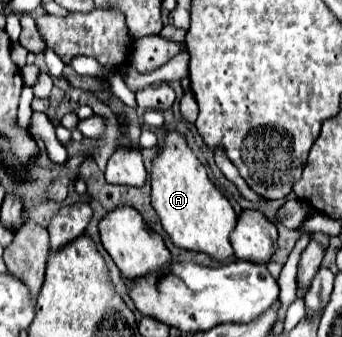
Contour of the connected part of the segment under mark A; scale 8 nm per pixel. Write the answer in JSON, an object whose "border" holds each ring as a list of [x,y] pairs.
{"border":[[[166,133],[158,155],[152,159],[150,183],[152,207],[156,209],[162,227],[166,229],[174,245],[192,251],[204,251],[218,261],[234,255],[234,249],[230,245],[230,231],[236,225],[236,213],[230,201],[212,185],[204,165],[198,161],[180,133]]]}

